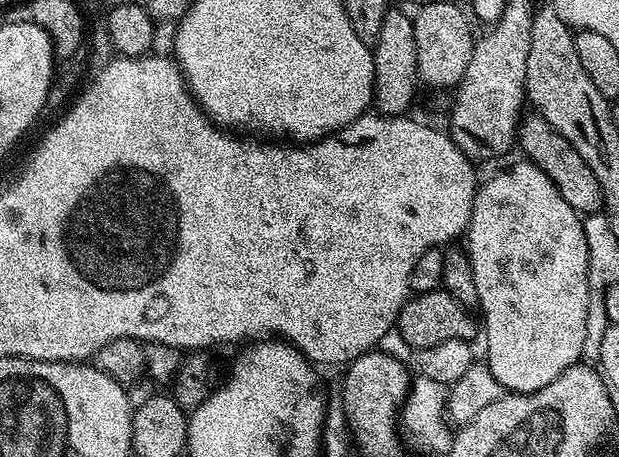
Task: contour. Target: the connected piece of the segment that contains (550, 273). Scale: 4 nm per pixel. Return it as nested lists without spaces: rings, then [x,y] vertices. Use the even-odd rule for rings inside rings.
[[[530,161],[522,162],[515,163],[512,167],[497,172],[492,179],[487,179],[484,183],[482,180],[478,184],[473,209],[471,210],[471,220],[465,232],[465,240],[467,239],[465,254],[471,261],[473,285],[477,289],[477,297],[479,298],[477,307],[478,310],[483,310],[481,327],[482,330],[483,327],[487,330],[487,356],[485,356],[485,362],[488,369],[493,373],[493,377],[497,377],[497,381],[502,385],[504,392],[517,395],[545,389],[545,385],[549,385],[549,381],[557,381],[557,377],[561,377],[561,373],[565,373],[565,369],[569,369],[574,363],[580,362],[583,346],[585,345],[585,313],[587,312],[587,304],[591,301],[591,291],[587,286],[589,253],[585,245],[583,219],[578,211],[572,209],[569,201],[565,201],[565,197],[561,197],[557,185],[537,164]]]

